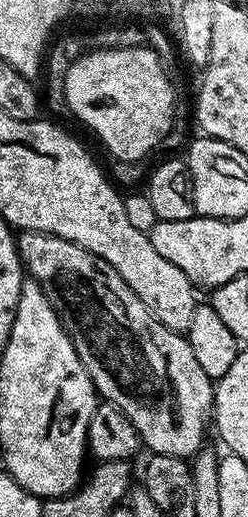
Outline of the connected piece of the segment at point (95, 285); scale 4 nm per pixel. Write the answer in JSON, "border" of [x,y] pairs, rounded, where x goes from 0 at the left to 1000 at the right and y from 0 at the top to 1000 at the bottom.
{"border":[[[81,447],[69,456],[69,470],[77,476],[77,499],[93,507],[105,532],[121,540],[145,542],[169,553],[173,567],[190,571],[190,580],[222,594],[230,615],[270,642],[270,650],[294,662],[294,677],[310,685],[310,692],[327,692],[327,708],[343,708],[343,716],[375,739],[387,760],[427,779],[472,785],[488,793],[488,801],[504,801],[504,809],[520,809],[520,816],[536,816],[536,824],[552,824],[552,839],[560,841],[573,865],[597,876],[633,882],[681,878],[685,882],[730,882],[742,886],[782,884],[786,876],[823,865],[819,841],[831,839],[835,828],[843,836],[843,822],[859,812],[867,745],[855,729],[835,727],[827,716],[810,716],[810,706],[794,700],[794,691],[778,687],[778,669],[762,669],[750,648],[730,642],[681,638],[657,629],[593,598],[585,584],[569,584],[569,576],[552,576],[552,569],[536,569],[536,561],[512,551],[504,538],[488,538],[488,530],[472,530],[472,522],[456,522],[456,515],[440,515],[440,507],[423,507],[391,491],[375,491],[359,484],[343,484],[327,476],[278,468],[262,460],[230,460],[177,449]]]}

